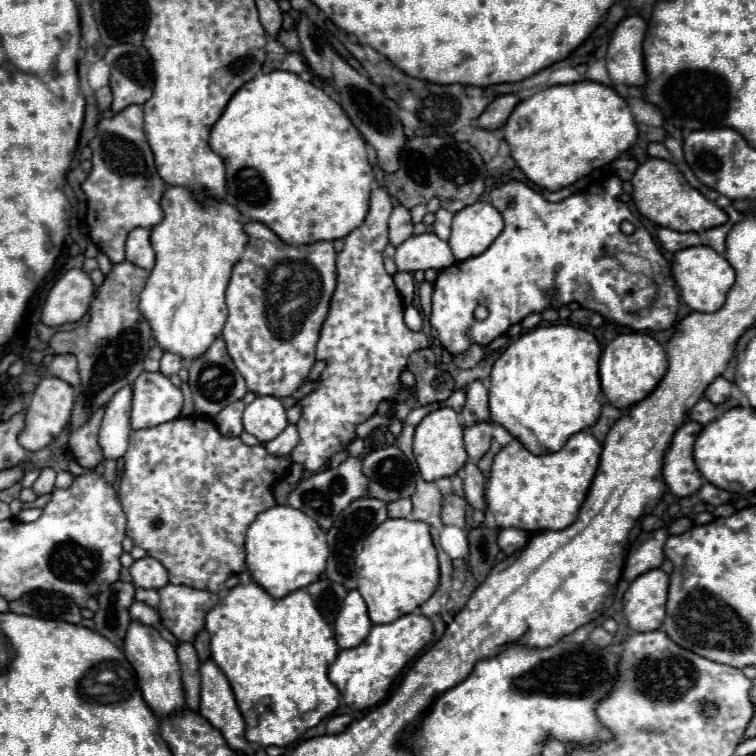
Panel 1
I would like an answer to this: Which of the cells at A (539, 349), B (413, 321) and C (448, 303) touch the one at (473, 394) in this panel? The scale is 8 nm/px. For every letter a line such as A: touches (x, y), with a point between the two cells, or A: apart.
A: touches (488, 403)
B: apart
C: apart

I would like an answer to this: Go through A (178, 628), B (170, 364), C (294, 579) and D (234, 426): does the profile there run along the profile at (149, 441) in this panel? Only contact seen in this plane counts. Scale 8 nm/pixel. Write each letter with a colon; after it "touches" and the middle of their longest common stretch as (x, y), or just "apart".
A: touches (195, 587)
B: apart
C: touches (247, 530)
D: touches (221, 432)

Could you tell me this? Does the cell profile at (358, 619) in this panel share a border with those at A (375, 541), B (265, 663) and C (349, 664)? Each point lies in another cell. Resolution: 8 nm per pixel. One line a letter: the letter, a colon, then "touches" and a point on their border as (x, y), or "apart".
A: touches (365, 603)
B: touches (335, 638)
C: touches (361, 642)

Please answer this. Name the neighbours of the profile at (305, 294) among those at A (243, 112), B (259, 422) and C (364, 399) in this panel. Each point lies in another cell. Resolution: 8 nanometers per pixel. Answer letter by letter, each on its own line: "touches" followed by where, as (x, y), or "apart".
A: touches (282, 240)
B: touches (268, 395)
C: touches (328, 307)

